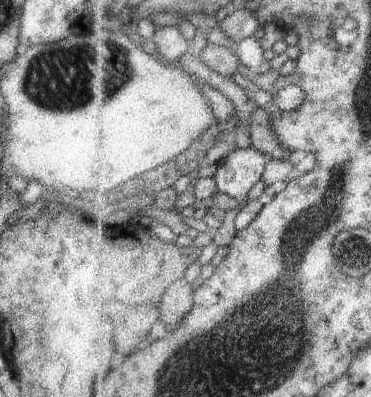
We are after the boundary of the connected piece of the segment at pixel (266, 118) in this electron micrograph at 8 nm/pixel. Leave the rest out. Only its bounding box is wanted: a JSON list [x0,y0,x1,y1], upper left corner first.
[249,107,291,161]

